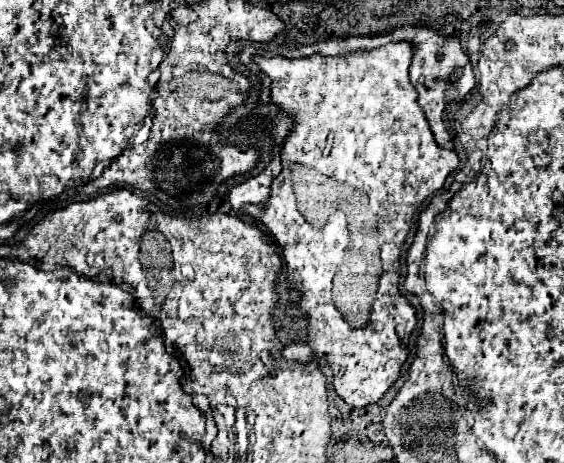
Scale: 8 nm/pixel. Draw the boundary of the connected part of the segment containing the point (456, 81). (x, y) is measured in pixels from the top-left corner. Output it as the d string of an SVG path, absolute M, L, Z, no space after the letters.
M393 28L393 32L383 32L383 34L375 34L371 38L371 46L383 46L387 42L395 42L395 40L409 40L415 44L415 56L409 68L411 74L411 84L417 90L417 102L425 112L425 118L431 126L431 132L437 140L437 144L441 148L453 148L451 136L445 130L443 124L443 110L447 108L447 104L453 98L465 98L469 94L469 90L475 86L475 76L471 70L471 62L459 42L457 36L443 36L439 30L435 28Z

